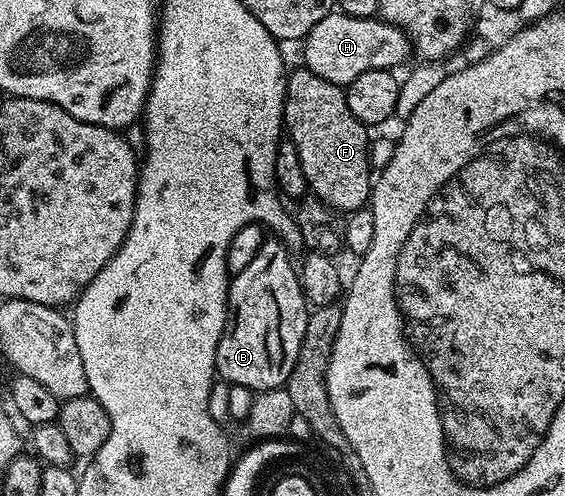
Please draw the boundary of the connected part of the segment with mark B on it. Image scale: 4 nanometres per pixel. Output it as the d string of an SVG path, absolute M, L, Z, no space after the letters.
M275 237L263 238L260 249L256 253L256 257L252 257L252 262L250 262L250 264L248 264L239 275L233 276L233 278L229 280L228 290L226 292L226 324L224 325L224 333L218 342L214 366L217 374L221 376L225 382L235 387L246 387L249 391L255 393L285 388L288 377L292 373L292 365L296 365L296 353L300 353L300 341L304 341L304 329L306 328L308 304L306 298L302 296L302 286L298 280L295 260L290 260L290 255L286 251L289 251L287 244L283 243L281 239Z

